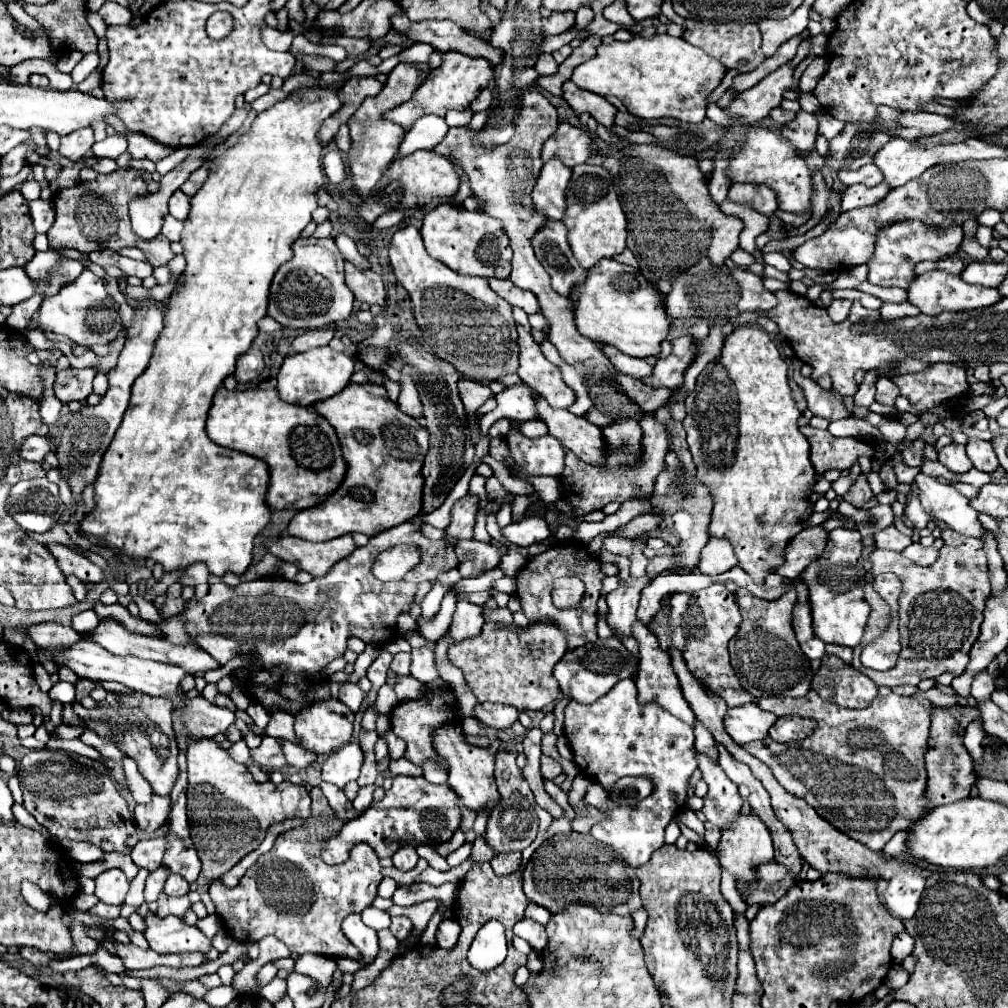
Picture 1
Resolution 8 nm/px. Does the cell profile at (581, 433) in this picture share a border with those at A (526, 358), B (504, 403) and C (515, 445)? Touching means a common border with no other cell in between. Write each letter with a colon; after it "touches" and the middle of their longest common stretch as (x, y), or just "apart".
A: touches (550, 404)
B: touches (536, 410)
C: touches (558, 440)

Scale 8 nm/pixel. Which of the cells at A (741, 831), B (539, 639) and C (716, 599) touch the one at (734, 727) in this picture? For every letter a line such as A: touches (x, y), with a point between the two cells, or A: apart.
A: apart
B: apart
C: touches (742, 704)

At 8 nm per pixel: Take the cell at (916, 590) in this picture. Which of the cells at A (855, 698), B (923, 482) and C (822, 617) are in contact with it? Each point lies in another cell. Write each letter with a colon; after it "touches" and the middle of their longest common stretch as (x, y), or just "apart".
A: touches (864, 674)
B: touches (964, 535)
C: touches (868, 617)

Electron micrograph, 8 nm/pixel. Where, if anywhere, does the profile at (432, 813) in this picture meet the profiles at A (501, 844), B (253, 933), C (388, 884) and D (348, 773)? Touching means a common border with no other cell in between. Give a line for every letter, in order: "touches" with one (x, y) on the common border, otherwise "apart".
A: apart
B: touches (349, 850)
C: apart
D: apart

